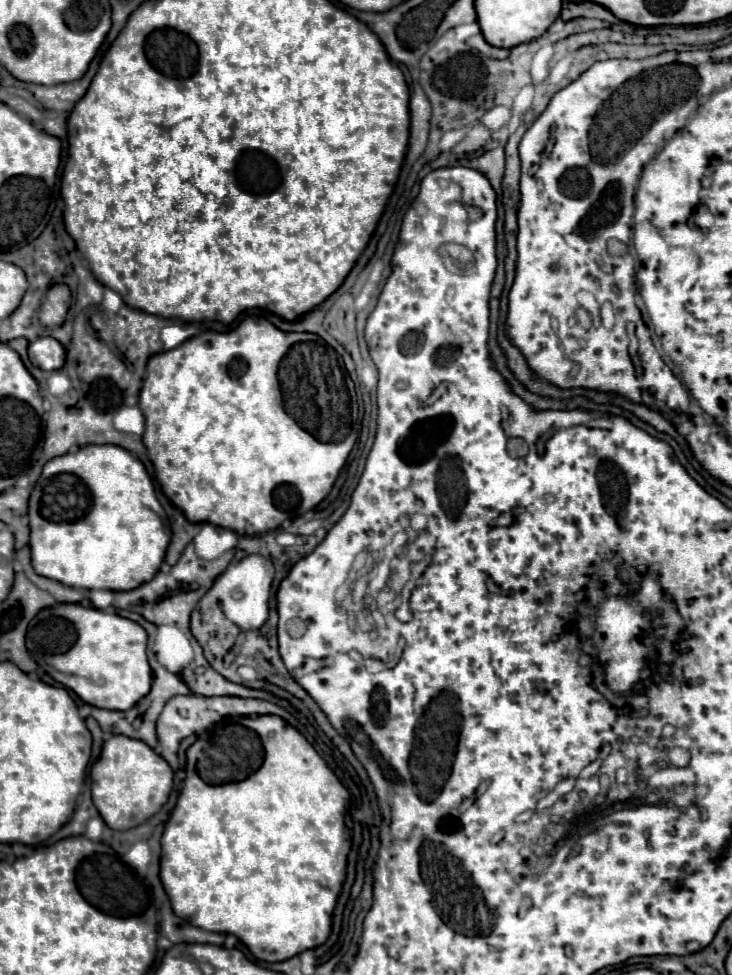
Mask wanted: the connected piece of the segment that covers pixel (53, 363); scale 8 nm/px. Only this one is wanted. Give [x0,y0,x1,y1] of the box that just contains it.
[28,336,64,370]

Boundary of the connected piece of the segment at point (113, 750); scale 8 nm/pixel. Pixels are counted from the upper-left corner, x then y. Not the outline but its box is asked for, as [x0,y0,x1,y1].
[90,736,172,830]

